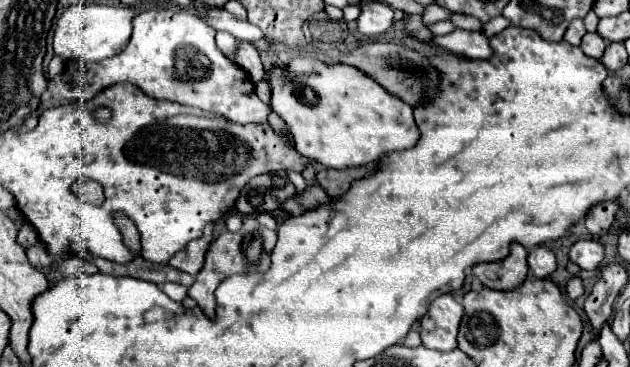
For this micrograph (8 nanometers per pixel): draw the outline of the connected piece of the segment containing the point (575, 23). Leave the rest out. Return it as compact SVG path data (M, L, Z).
M576 18L576 20L572 20L572 24L568 26L568 30L566 30L566 34L564 34L564 40L566 40L568 44L572 44L572 46L578 46L584 34L586 34L584 22L582 22L580 18Z

